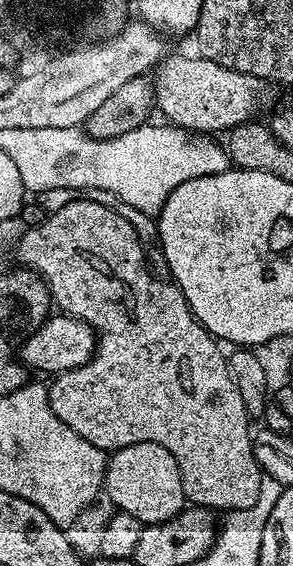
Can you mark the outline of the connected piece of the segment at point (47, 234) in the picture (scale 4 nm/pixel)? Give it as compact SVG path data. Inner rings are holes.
M81 198L70 202L70 206L62 206L62 210L49 214L38 227L28 228L25 233L25 236L16 244L16 256L20 259L17 261L23 267L44 279L44 285L52 296L53 305L63 315L73 316L82 322L86 322L96 332L96 354L92 357L92 360L69 372L59 373L53 379L56 381L50 384L48 388L50 410L54 410L54 414L59 420L66 422L66 426L70 426L70 430L74 430L74 434L82 434L82 438L86 438L86 442L94 442L94 446L105 450L115 450L140 442L152 442L166 447L173 454L175 461L178 462L178 470L181 471L182 490L185 491L185 498L189 505L215 510L220 514L246 510L250 506L254 506L254 502L258 502L262 473L252 449L254 432L253 429L248 429L250 417L246 406L243 405L242 396L235 384L235 378L228 368L225 353L220 353L221 345L192 315L186 298L180 293L175 283L160 280L153 276L147 260L144 259L144 248L140 244L138 234L134 234L134 226L130 226L130 222L126 222L126 218L122 218L122 214L102 206L97 200Z

